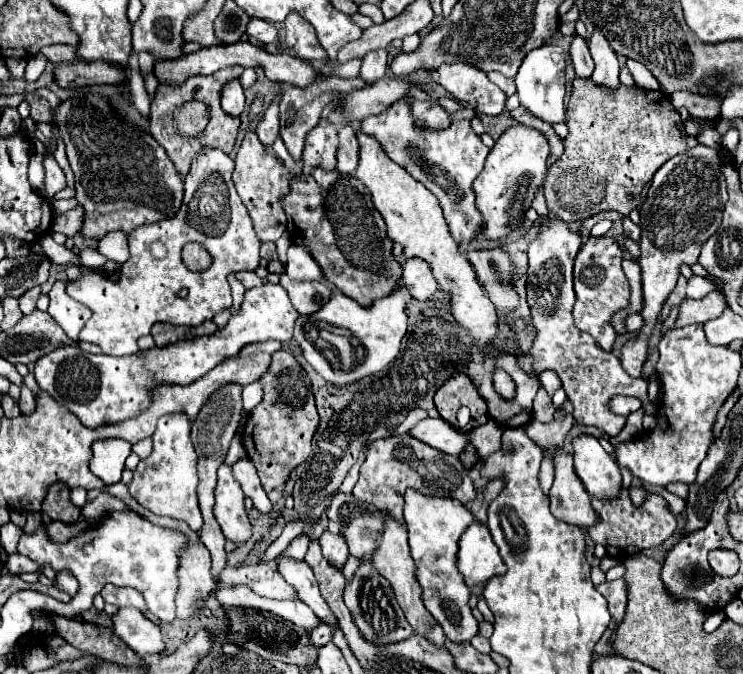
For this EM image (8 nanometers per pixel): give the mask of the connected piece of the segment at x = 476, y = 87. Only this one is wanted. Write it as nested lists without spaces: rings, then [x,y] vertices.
[[[464,62],[444,64],[438,68],[438,84],[444,86],[454,100],[474,108],[478,114],[496,116],[504,110],[506,94],[476,66]]]

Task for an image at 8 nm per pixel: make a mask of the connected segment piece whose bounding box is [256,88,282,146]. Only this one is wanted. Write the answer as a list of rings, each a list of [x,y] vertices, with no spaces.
[[[282,88],[280,92],[272,98],[272,102],[268,104],[268,108],[264,110],[264,114],[260,116],[258,120],[258,126],[256,126],[256,134],[260,138],[260,142],[264,146],[272,144],[276,138],[278,138],[278,104],[280,104],[280,94],[282,94]]]

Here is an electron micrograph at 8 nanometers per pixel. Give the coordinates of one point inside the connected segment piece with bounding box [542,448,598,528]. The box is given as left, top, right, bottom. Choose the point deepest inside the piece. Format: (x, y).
(569, 501)

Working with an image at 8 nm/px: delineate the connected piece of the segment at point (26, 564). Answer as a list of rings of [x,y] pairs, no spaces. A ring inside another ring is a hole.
[[[12,554],[8,556],[4,568],[10,572],[10,574],[24,574],[24,572],[38,572],[40,568],[36,566],[36,562],[32,562],[30,558],[24,558],[22,554]]]

